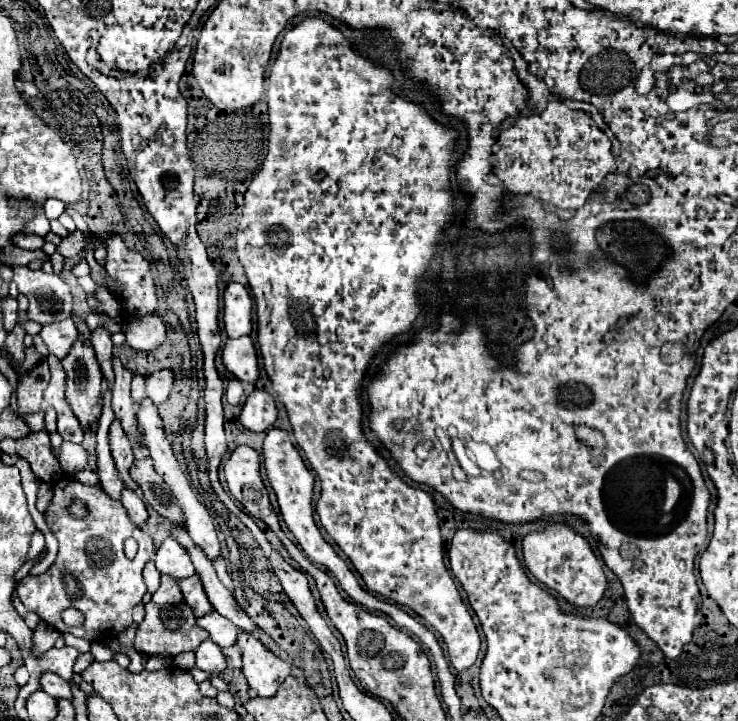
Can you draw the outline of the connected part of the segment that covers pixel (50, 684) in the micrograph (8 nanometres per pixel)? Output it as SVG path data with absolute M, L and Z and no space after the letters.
M48 670L42 672L42 676L40 676L40 688L44 692L48 692L50 696L54 696L54 698L68 698L68 700L72 700L70 684L66 680L62 680L54 672L48 672Z

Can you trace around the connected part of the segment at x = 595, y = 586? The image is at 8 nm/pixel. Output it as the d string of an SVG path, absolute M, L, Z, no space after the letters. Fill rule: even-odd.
M552 524L544 530L536 530L522 540L524 566L534 574L534 578L554 592L558 592L574 608L590 608L602 600L606 590L604 570L590 550L590 544L576 534L568 524Z

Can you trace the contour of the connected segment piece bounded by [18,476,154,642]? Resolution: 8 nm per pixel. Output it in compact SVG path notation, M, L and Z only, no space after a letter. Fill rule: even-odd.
M62 478L54 484L54 498L44 514L48 528L54 532L60 544L60 552L46 574L40 578L28 576L18 584L18 596L26 610L36 612L44 622L52 624L58 632L70 632L90 642L114 640L122 630L132 624L132 610L142 602L146 584L142 580L142 568L152 558L152 538L128 520L122 502L108 498L100 488L80 484L72 478ZM72 500L80 500L88 514L74 518L68 512ZM126 538L136 538L138 554L134 560L124 556L122 544ZM66 608L76 608L84 614L82 626L66 626L60 614Z

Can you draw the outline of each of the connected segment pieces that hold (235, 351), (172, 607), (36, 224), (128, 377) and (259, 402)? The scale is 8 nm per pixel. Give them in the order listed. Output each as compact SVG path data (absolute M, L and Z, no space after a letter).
M242 336L236 340L226 340L222 350L222 360L238 380L242 382L256 382L260 378L258 370L258 356L250 336Z
M162 576L158 592L152 596L152 600L146 604L146 616L144 622L138 624L134 646L148 656L158 652L168 652L172 656L188 650L196 650L204 640L208 638L208 632L196 626L196 616L192 614L190 606L184 602L184 596L180 592L178 580L170 576Z
M40 210L38 216L36 216L36 220L32 220L32 224L28 224L28 228L24 228L24 230L30 232L30 234L46 236L46 234L50 232L50 222L48 222L48 218L44 216L44 210Z
M118 358L112 360L114 366L114 376L116 382L112 386L112 406L116 412L116 418L122 420L124 432L136 440L136 414L134 414L134 402L130 396L130 382L132 382L132 372L122 366Z
M254 390L246 398L246 404L240 414L240 424L250 432L266 432L268 428L272 428L276 418L278 418L276 400L264 390Z

